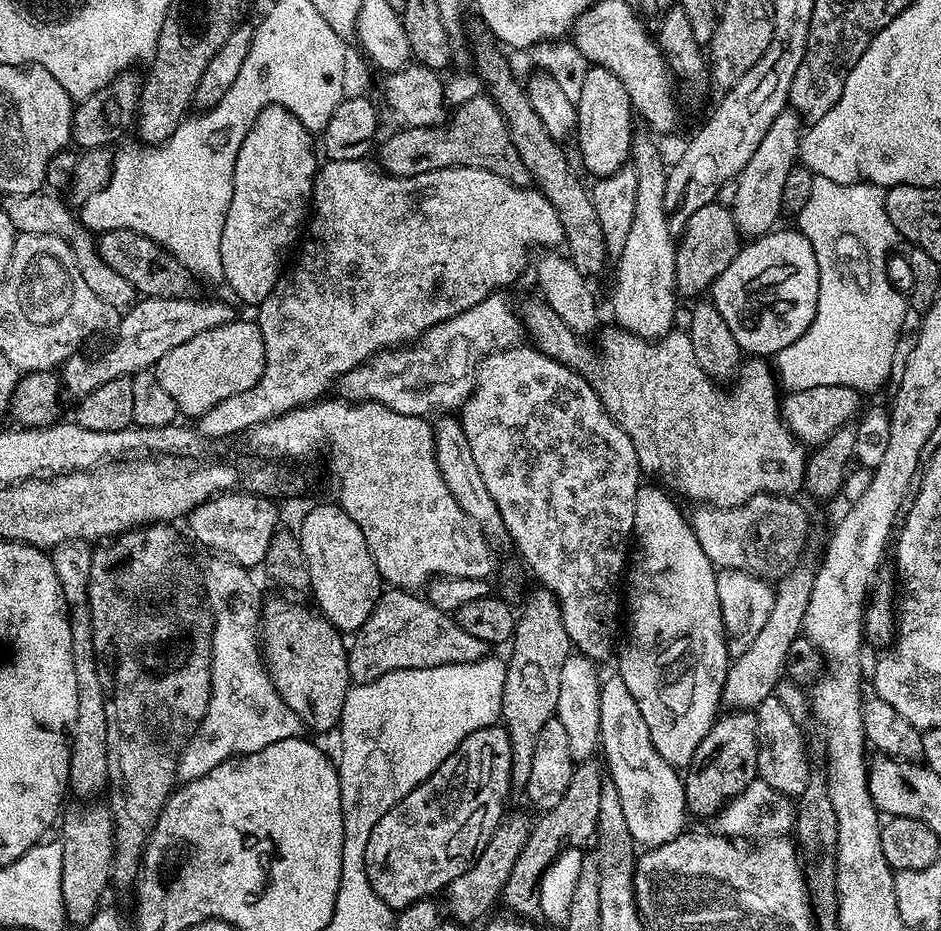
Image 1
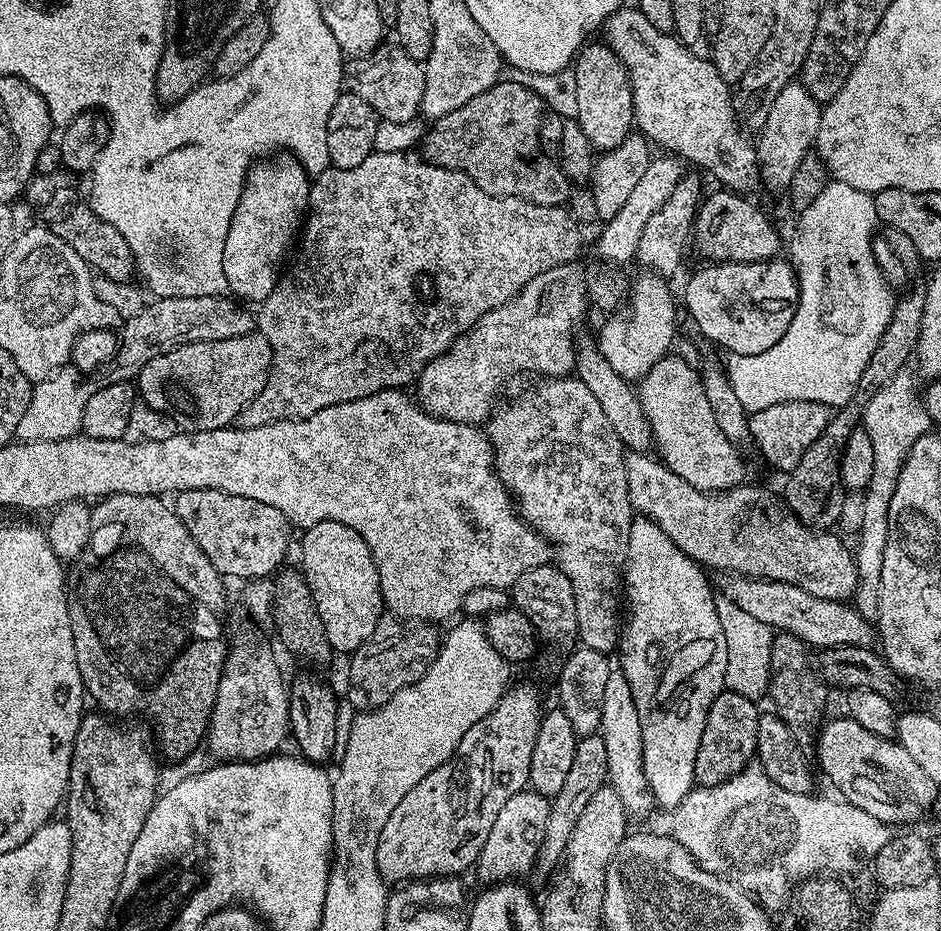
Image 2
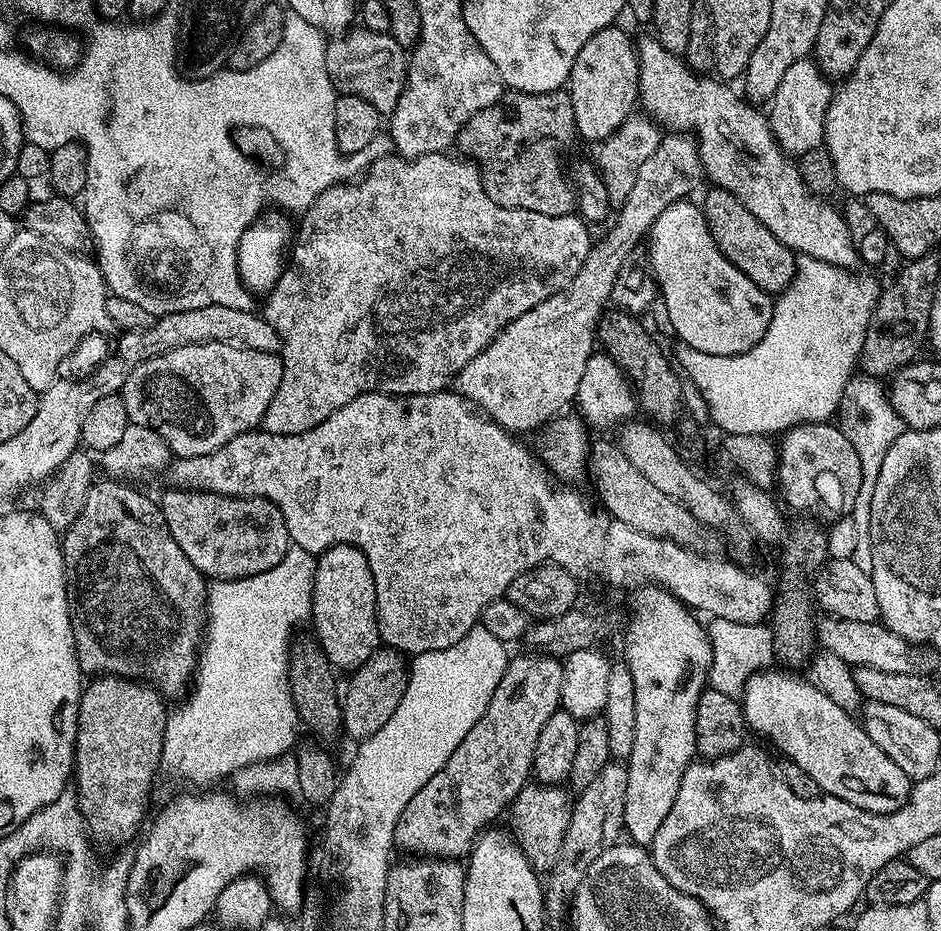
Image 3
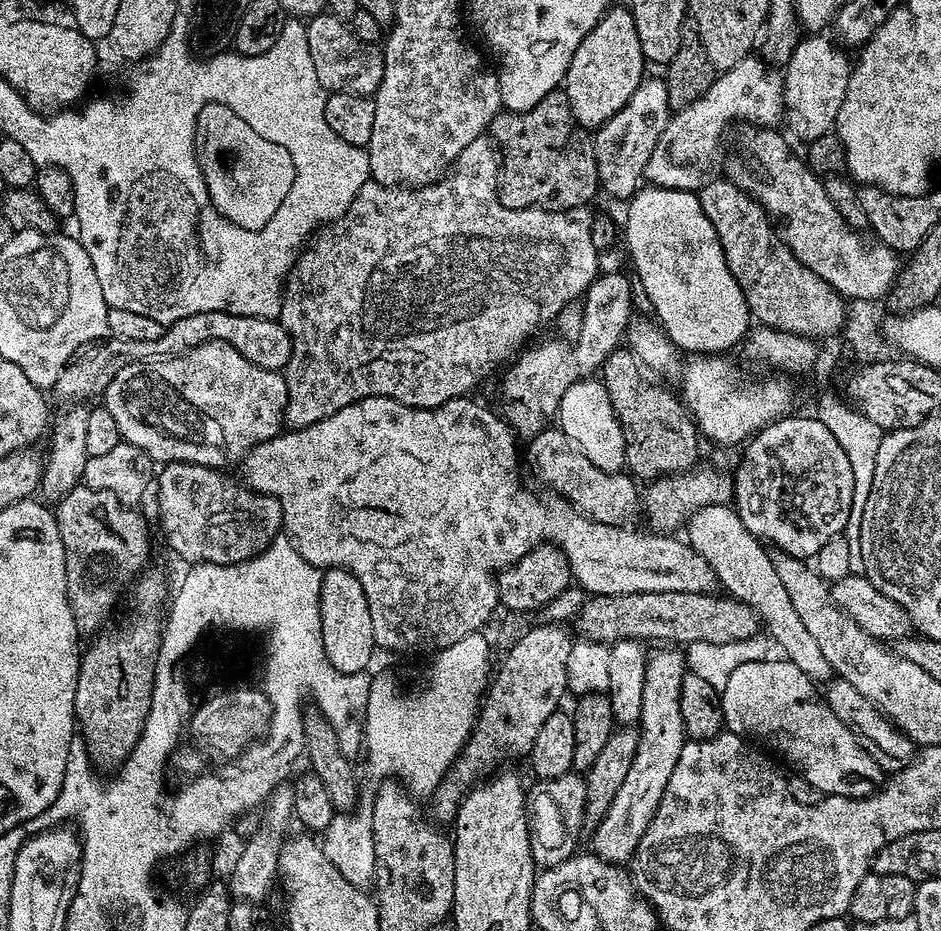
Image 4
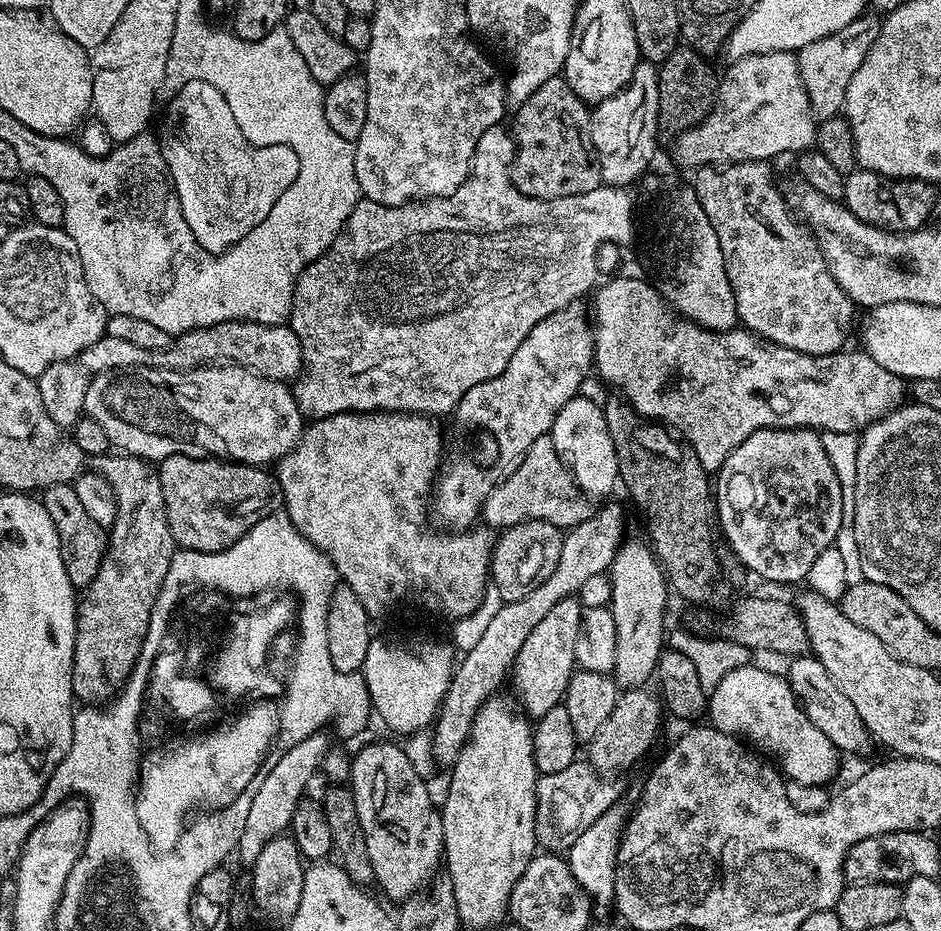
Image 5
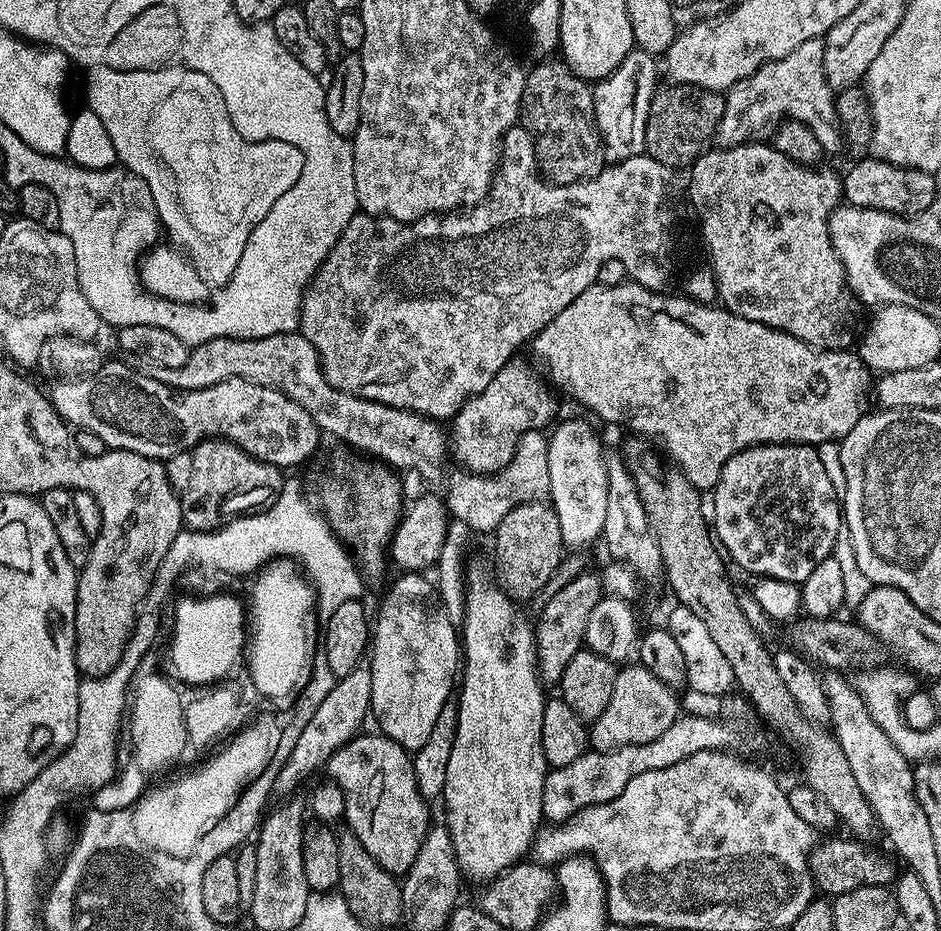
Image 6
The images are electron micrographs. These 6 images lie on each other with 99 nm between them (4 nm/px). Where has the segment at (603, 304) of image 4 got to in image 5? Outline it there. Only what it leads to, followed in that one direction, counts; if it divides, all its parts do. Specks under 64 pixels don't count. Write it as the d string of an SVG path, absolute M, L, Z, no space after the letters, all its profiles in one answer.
M577 302L567 304L562 310L542 318L526 338L522 338L522 346L514 350L514 358L506 362L506 370L486 382L478 382L478 386L470 386L466 394L458 402L454 410L457 416L468 428L485 428L492 432L492 440L496 443L496 461L493 464L479 464L476 460L471 460L468 456L449 455L443 461L442 467L434 481L434 487L430 493L430 512L448 526L472 526L477 523L482 512L482 505L493 490L518 466L522 466L522 458L538 442L538 438L549 435L554 426L554 418L558 418L558 410L566 406L581 391L584 379L594 368L596 359L596 338L594 335L594 324L590 319L590 312L583 308L583 303Z

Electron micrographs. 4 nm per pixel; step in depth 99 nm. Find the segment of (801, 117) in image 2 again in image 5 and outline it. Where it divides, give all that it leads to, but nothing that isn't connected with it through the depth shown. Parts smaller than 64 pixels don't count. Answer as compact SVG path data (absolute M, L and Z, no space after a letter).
M871 15L859 16L854 22L850 22L850 26L842 26L842 30L826 38L818 38L818 42L810 42L810 46L800 49L798 59L802 82L806 86L812 111L817 117L841 115L846 98L846 86L850 86L850 78L854 78L854 70L862 66L870 46L880 33L881 21L875 15L872 15L873 17Z

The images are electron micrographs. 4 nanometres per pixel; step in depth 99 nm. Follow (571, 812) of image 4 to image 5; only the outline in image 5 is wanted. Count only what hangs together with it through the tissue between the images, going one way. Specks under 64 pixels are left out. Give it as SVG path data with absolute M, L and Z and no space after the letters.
M577 762L566 766L566 770L558 770L558 774L546 774L536 781L536 843L545 853L564 854L574 842L578 842L582 830L590 830L606 810L617 807L620 788L615 779L601 774L587 762Z

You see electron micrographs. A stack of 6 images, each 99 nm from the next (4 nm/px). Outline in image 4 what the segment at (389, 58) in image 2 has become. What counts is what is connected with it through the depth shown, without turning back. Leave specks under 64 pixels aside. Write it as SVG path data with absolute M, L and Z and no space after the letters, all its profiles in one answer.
M319 14L307 21L306 39L315 73L328 94L358 94L375 97L384 73L384 53L375 44L362 42L345 21L331 14Z

